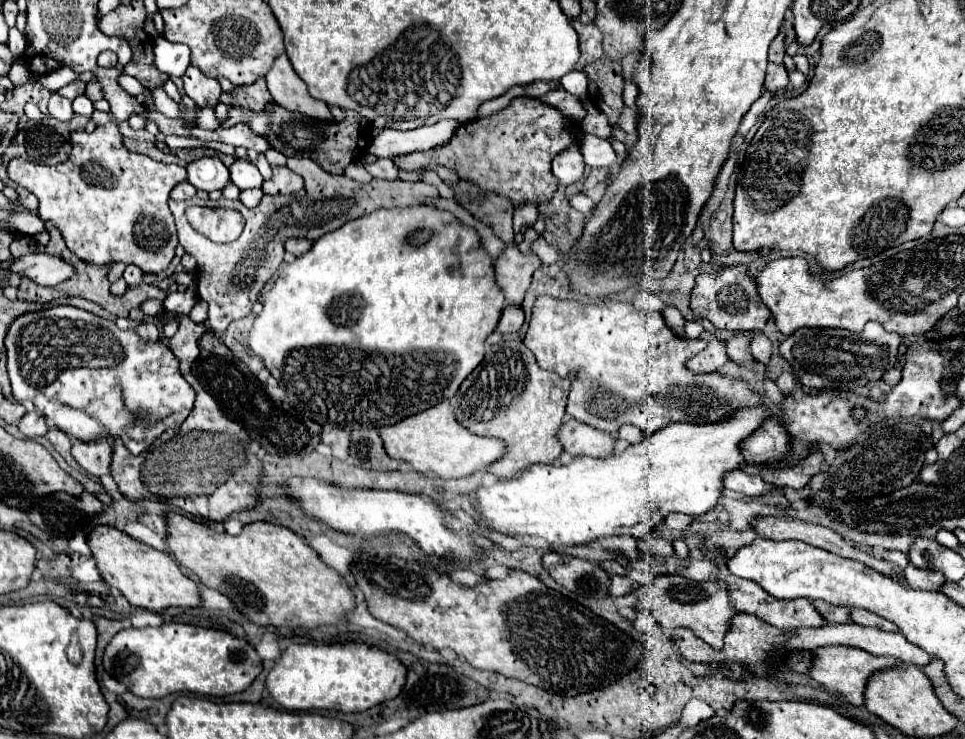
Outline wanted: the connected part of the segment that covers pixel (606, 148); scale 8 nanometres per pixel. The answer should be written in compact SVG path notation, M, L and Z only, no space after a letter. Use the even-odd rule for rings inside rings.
M585 134L583 140L585 142L581 144L581 154L589 168L605 168L615 162L617 156L615 156L615 150L609 140L597 138L593 134Z

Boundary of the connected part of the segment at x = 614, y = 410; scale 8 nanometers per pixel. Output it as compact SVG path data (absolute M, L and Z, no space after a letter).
M543 294L535 300L525 344L535 354L539 368L557 372L561 378L571 378L567 414L609 434L615 434L623 424L637 424L649 436L671 422L715 422L741 406L751 408L763 402L745 382L735 382L717 372L693 374L685 364L707 342L681 340L669 330L661 312L639 312L629 302L579 302Z

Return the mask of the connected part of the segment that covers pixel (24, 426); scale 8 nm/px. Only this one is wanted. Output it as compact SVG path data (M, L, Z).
M27 412L21 420L19 420L19 424L17 424L17 428L23 432L23 436L27 436L27 438L37 438L37 436L45 436L47 434L47 424L45 424L45 420L43 420L43 416L39 414L39 412Z

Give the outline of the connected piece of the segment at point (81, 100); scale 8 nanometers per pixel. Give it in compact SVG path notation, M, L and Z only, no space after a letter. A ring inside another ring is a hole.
M81 94L81 96L77 96L77 98L73 100L73 110L75 110L75 114L91 116L91 114L93 114L93 102L91 102L85 94Z

